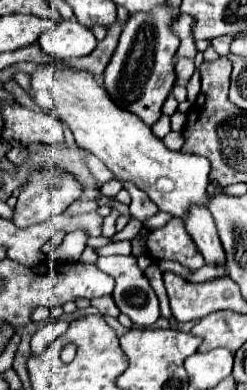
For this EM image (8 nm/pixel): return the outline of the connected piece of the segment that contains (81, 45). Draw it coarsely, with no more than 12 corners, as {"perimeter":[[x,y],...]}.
{"perimeter":[[62,21],[38,39],[60,61],[86,57],[96,37],[78,21]]}

